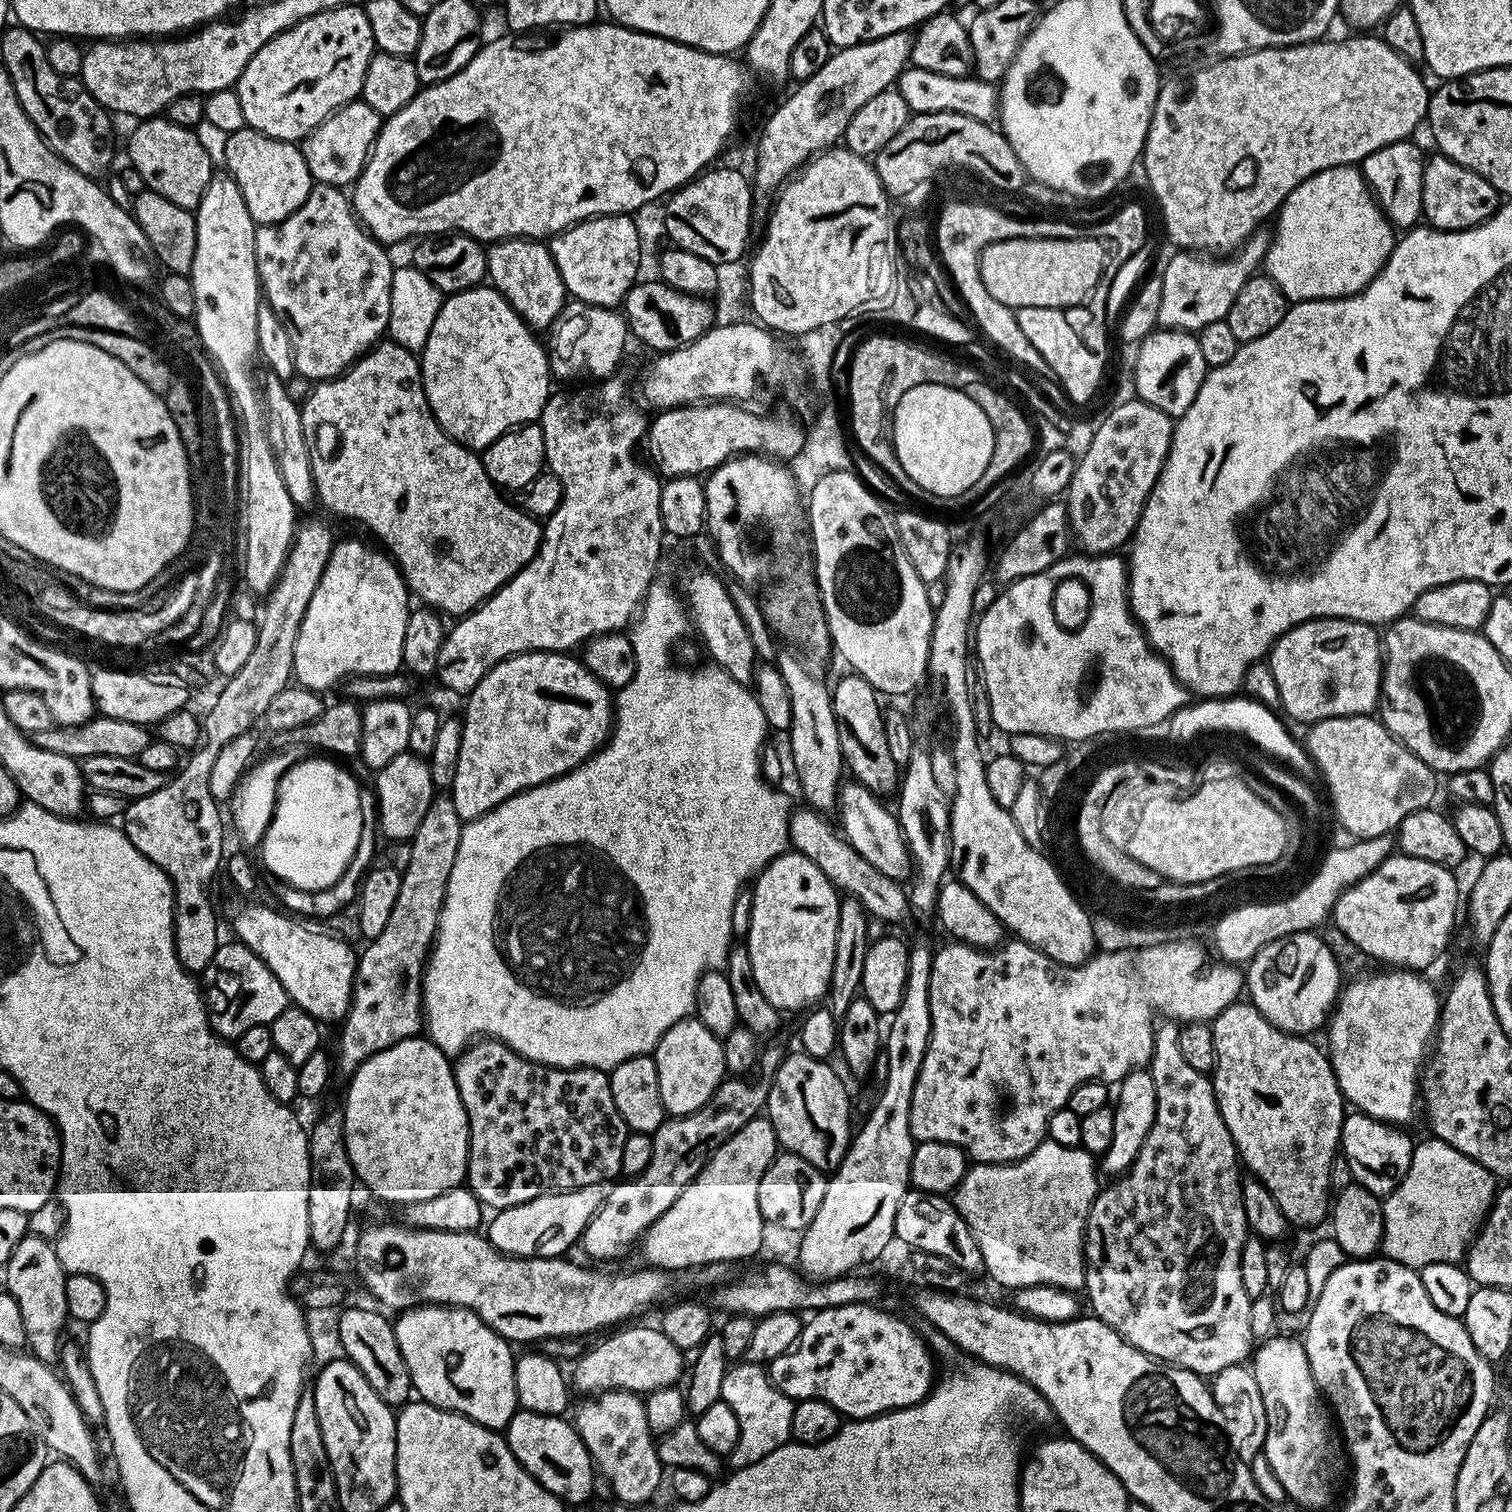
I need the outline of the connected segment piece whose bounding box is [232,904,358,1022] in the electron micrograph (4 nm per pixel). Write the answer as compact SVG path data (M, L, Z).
M248 904L238 909L232 920L235 939L270 966L274 978L282 982L289 1001L295 1007L306 1010L306 1014L321 1022L343 1021L352 1004L352 987L356 985L357 953L352 953L346 941L315 932L312 928L303 928L291 920L291 915L280 912L264 904Z

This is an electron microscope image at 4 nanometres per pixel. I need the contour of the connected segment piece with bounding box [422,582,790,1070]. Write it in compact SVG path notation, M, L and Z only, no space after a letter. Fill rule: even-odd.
M653 582L648 588L648 593L644 595L644 603L630 628L630 639L636 655L634 678L630 678L628 685L615 693L612 731L604 747L596 751L589 760L585 760L583 764L580 764L574 770L570 770L553 780L548 780L545 784L527 788L525 792L520 792L516 796L506 798L494 810L482 814L476 820L467 821L461 827L458 858L454 858L454 870L450 870L450 882L446 886L444 905L440 911L440 921L436 927L436 938L424 969L422 981L426 1036L436 1045L438 1050L444 1052L445 1056L455 1058L477 1038L491 1038L500 1040L507 1048L514 1049L518 1055L524 1056L527 1060L532 1060L536 1064L549 1064L552 1068L602 1068L611 1070L614 1066L618 1066L618 1062L626 1062L626 1058L631 1056L649 1055L655 1049L656 1043L662 1038L662 1034L666 1034L666 1030L670 1030L670 1026L674 1026L679 1020L689 1019L693 1015L696 1006L696 987L700 979L704 977L706 972L723 969L724 963L728 960L728 950L734 943L732 927L730 926L730 918L734 914L734 898L738 898L738 894L749 881L763 872L771 860L776 860L778 857L783 856L789 847L788 818L790 807L788 808L787 794L779 792L776 786L765 780L764 774L760 770L760 753L766 747L764 735L769 735L770 729L766 718L762 718L762 706L758 706L755 695L745 685L734 682L734 678L730 678L730 674L726 674L715 666L707 666L708 668L684 666L688 668L679 668L678 665L672 664L672 647L687 632L690 632L689 615L685 605L674 591L673 585L671 583L668 585Z

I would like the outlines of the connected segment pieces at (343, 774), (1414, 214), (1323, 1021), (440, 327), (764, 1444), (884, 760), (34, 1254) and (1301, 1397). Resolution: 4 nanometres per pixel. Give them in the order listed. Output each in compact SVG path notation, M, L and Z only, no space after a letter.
M307 757L288 768L279 782L275 814L260 847L267 870L303 893L329 891L344 874L366 823L360 788L337 761Z
M1407 139L1387 144L1382 146L1382 150L1374 150L1374 154L1370 154L1362 162L1364 181L1368 183L1368 188L1376 197L1376 203L1380 205L1384 216L1396 230L1411 230L1417 227L1424 215L1422 174L1426 152L1412 143L1411 139Z
M1295 932L1270 942L1247 965L1246 996L1278 1030L1307 1037L1327 1025L1342 991L1342 975L1323 935Z
M491 286L451 293L441 303L430 338L418 359L428 405L447 436L466 448L483 450L512 428L539 421L540 411L550 395L550 369L549 353L544 352L536 336L537 333L512 309L508 299Z
M736 1362L729 1367L726 1378L722 1378L722 1394L720 1399L734 1410L738 1417L738 1446L734 1446L732 1455L727 1457L729 1469L745 1468L762 1458L766 1454L774 1454L783 1444L792 1440L792 1419L796 1404L772 1385L768 1377L768 1370L762 1364Z
M847 674L831 689L832 709L838 722L838 742L842 742L844 767L851 779L857 784L866 786L872 794L879 798L888 798L897 791L902 779L902 772L890 756L890 749L884 733L884 713L880 706L878 693L866 682L866 678L855 674Z
M26 1235L14 1248L14 1252L4 1265L4 1271L6 1271L5 1289L21 1307L27 1349L44 1364L57 1363L62 1343L60 1332L65 1322L68 1322L69 1315L65 1286L68 1274L57 1256L55 1247L45 1237Z
M1273 1334L1255 1349L1250 1367L1266 1406L1266 1442L1263 1456L1278 1474L1278 1482L1286 1490L1288 1500L1324 1508L1332 1500L1332 1479L1336 1476L1338 1432L1329 1405L1310 1374L1310 1362L1299 1339Z

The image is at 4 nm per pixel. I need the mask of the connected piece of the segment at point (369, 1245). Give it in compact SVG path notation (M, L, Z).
M403 1222L370 1225L356 1240L356 1268L360 1271L361 1282L377 1300L375 1303L385 1304L380 1305L385 1309L407 1310L419 1308L421 1304L447 1304L453 1308L468 1308L509 1342L545 1342L560 1337L584 1338L587 1332L623 1325L631 1321L628 1320L631 1316L636 1316L639 1312L646 1311L651 1304L658 1303L671 1290L673 1276L671 1271L651 1266L640 1266L637 1272L612 1273L571 1264L568 1258L507 1256L498 1251L479 1231L426 1230L413 1228Z

